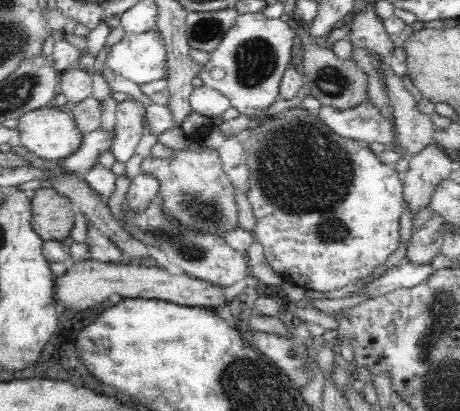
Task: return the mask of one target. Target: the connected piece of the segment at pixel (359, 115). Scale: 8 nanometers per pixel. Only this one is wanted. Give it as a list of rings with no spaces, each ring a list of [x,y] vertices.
[[[370,100],[345,110],[321,105],[315,113],[321,124],[336,135],[367,146],[380,142],[388,148],[394,139],[395,123],[385,118]]]

